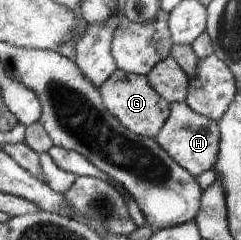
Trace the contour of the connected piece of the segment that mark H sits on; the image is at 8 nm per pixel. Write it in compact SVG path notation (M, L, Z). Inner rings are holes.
M187 101L171 105L169 121L166 122L156 139L180 166L185 167L190 174L194 175L194 178L200 178L202 174L215 170L221 150L219 122L198 114L188 106Z

